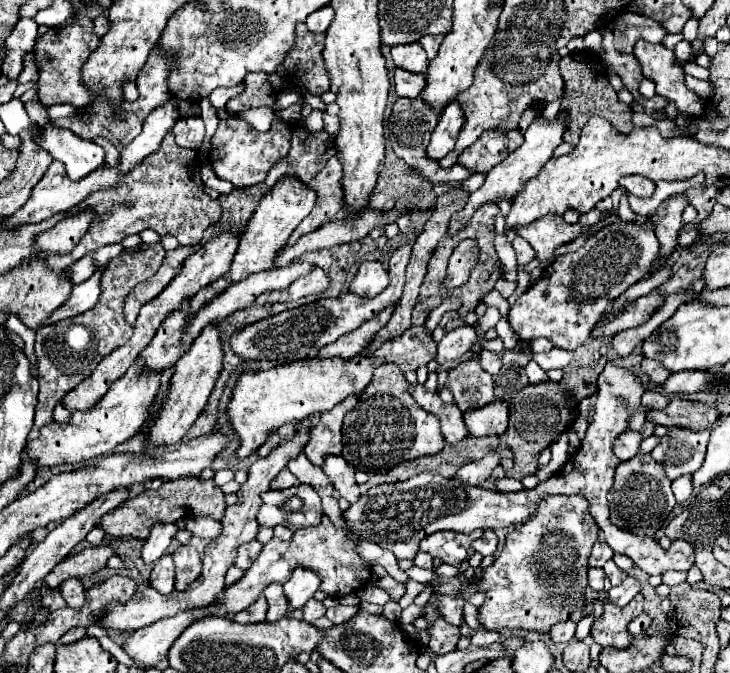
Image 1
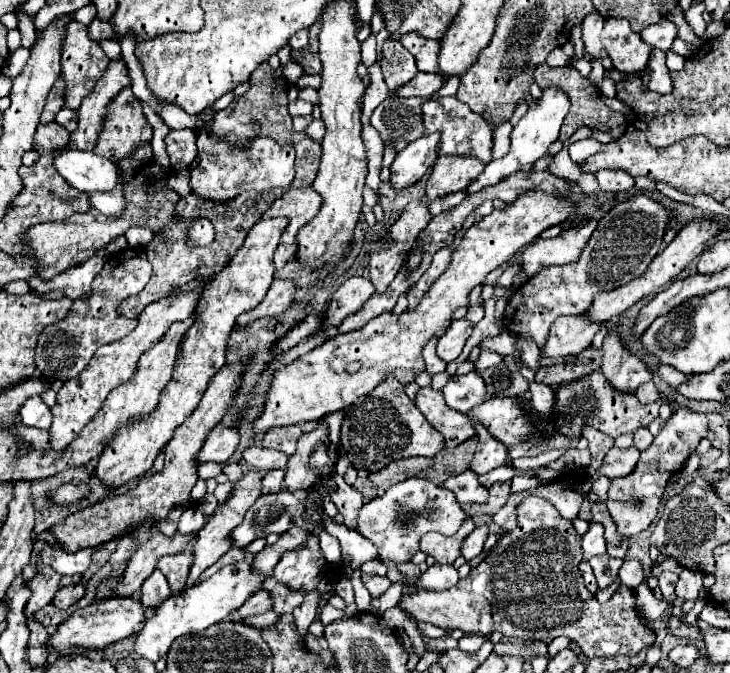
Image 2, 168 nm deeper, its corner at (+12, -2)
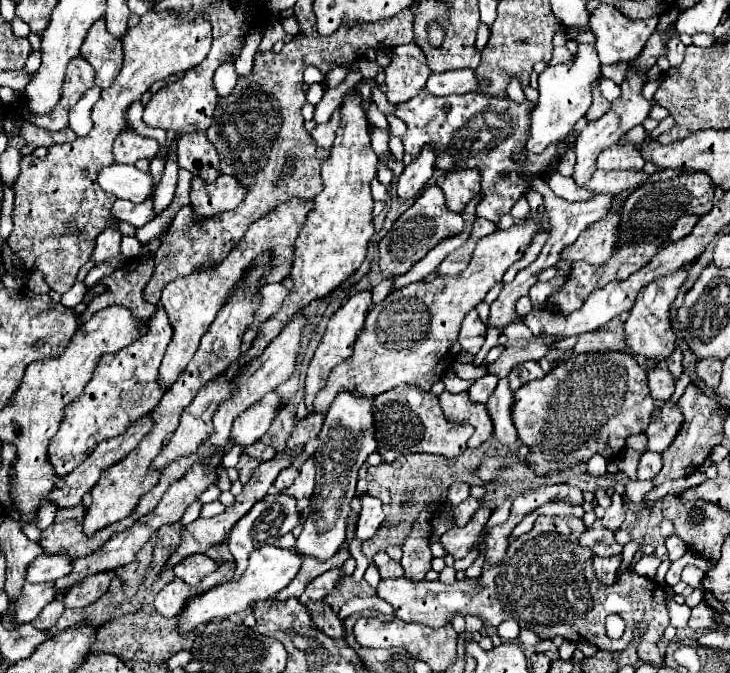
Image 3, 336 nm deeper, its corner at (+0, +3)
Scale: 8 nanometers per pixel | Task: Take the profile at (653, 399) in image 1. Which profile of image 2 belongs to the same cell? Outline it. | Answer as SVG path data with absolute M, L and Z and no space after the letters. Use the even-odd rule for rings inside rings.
M650 380L650 382L642 384L642 386L636 390L636 398L638 398L642 404L650 404L650 402L656 402L656 400L660 400L660 392L656 390L654 382Z

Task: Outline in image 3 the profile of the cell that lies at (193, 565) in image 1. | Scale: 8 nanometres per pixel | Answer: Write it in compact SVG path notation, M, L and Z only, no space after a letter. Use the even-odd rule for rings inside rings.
M204 553L202 555L192 555L192 557L186 557L182 563L178 563L174 567L174 573L176 577L180 577L182 581L186 581L190 587L196 587L208 573L216 571L218 565L206 557Z

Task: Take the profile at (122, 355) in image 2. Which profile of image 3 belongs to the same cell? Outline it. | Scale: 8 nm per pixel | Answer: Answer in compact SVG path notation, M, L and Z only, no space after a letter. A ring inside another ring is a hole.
M158 309L150 319L148 333L142 339L120 349L118 353L106 353L100 357L92 379L84 387L84 393L68 407L56 437L52 437L48 445L48 459L56 475L68 475L92 453L100 441L124 433L124 429L136 417L152 411L158 405L160 397L166 393L160 389L158 367L170 339L172 327L168 325L164 309Z

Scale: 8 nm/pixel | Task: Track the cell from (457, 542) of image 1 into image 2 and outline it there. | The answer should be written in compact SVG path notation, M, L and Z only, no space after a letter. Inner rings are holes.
M472 518L464 522L464 526L454 536L442 536L436 532L428 532L420 538L420 550L428 556L434 556L438 564L454 564L454 560L460 556L460 544L464 538L474 530Z

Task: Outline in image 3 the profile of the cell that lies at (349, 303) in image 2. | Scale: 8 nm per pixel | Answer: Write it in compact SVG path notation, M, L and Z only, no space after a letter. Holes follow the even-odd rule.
M362 291L362 293L356 293L352 295L332 317L330 317L330 323L328 323L328 329L322 337L322 343L320 347L316 349L314 353L314 359L310 361L310 367L308 367L308 373L306 373L306 395L304 395L304 403L306 403L306 409L308 413L314 413L314 399L316 395L320 393L320 389L324 389L326 385L326 379L332 371L332 367L336 367L338 363L346 361L350 355L352 355L352 347L360 335L360 331L364 329L364 319L366 319L366 313L370 309L370 291Z

